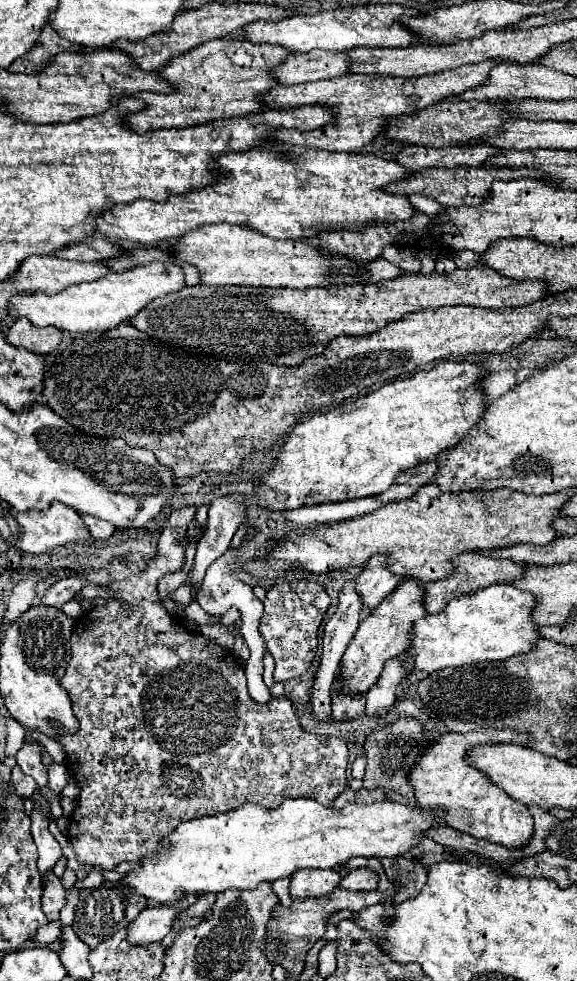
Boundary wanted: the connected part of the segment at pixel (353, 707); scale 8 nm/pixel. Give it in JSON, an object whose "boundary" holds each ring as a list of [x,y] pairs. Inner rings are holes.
{"boundary":[[[338,678],[332,684],[332,718],[336,722],[342,720],[354,720],[364,714],[364,704],[366,696],[352,696],[352,694],[342,694],[338,690]]]}

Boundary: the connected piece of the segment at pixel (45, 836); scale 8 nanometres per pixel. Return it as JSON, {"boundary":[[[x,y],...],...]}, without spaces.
{"boundary":[[[34,794],[34,800],[40,802],[40,806],[34,808],[34,812],[30,816],[32,818],[32,836],[38,846],[38,854],[40,854],[38,856],[38,870],[40,870],[40,874],[48,874],[56,866],[56,862],[60,860],[62,848],[48,830],[48,816],[50,816],[48,802],[38,794]]]}

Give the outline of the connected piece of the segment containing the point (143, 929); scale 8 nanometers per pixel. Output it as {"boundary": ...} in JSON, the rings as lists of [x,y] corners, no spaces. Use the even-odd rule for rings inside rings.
{"boundary":[[[184,896],[182,900],[170,902],[170,904],[162,904],[156,908],[146,908],[134,922],[130,922],[128,926],[128,934],[126,940],[132,946],[144,946],[144,944],[152,944],[152,942],[160,942],[172,928],[172,922],[176,918],[176,914],[182,908],[188,908],[190,904],[194,904],[196,896]]]}

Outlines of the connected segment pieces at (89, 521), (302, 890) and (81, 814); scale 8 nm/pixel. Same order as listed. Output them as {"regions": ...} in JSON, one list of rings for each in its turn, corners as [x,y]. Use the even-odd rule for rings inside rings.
{"regions":[[[[82,514],[82,518],[84,518],[84,524],[86,524],[86,528],[90,530],[90,536],[92,536],[92,538],[108,540],[108,538],[114,534],[114,530],[116,530],[110,522],[98,520],[98,518],[94,518],[94,516],[86,516],[86,514]]],[[[298,870],[292,874],[290,894],[292,898],[318,898],[330,894],[340,884],[336,870]]],[[[158,542],[158,556],[148,562],[148,570],[144,570],[140,576],[134,576],[130,580],[114,582],[108,588],[114,590],[116,600],[108,600],[104,606],[94,606],[88,610],[74,628],[74,634],[70,638],[72,644],[72,660],[68,664],[66,676],[62,678],[62,686],[68,690],[72,698],[72,708],[74,714],[80,722],[80,730],[76,734],[62,734],[58,742],[64,746],[68,766],[72,772],[72,778],[80,786],[80,796],[76,802],[76,808],[70,816],[70,826],[68,826],[68,840],[76,852],[76,860],[80,864],[88,866],[102,866],[106,870],[116,868],[122,862],[138,862],[140,858],[148,854],[156,854],[162,838],[172,832],[182,820],[192,820],[192,818],[202,818],[202,816],[212,816],[220,812],[234,810],[242,806],[244,802],[256,802],[262,806],[278,806],[286,798],[312,798],[324,806],[332,806],[336,796],[346,788],[346,766],[348,766],[348,748],[346,742],[340,738],[332,736],[314,736],[314,734],[304,734],[304,730],[298,724],[298,718],[294,714],[292,702],[286,696],[280,698],[270,698],[270,702],[256,704],[248,690],[246,690],[246,676],[244,676],[244,666],[238,664],[238,660],[232,658],[232,654],[226,654],[224,648],[218,648],[212,644],[208,638],[204,638],[198,632],[188,632],[178,624],[178,620],[164,610],[160,604],[160,596],[156,592],[158,580],[170,572],[178,572],[184,564],[184,548],[180,542]],[[122,600],[126,600],[132,606],[132,612],[122,608]],[[152,728],[160,728],[160,744],[152,734]]]]}

